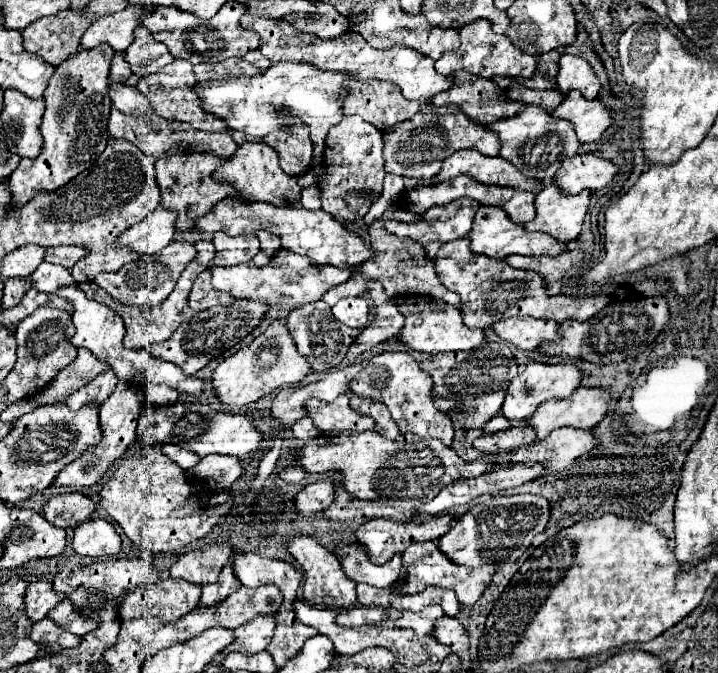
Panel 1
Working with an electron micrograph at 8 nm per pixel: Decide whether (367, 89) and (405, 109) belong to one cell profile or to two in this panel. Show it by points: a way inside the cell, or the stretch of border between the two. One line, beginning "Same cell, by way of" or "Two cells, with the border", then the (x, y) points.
Same cell, by way of (384, 100)

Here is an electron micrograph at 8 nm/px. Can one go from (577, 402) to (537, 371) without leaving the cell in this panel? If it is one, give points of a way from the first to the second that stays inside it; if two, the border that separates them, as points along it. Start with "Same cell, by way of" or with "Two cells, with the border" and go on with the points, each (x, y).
Two cells, with the border (528, 421), (542, 403), (550, 399), (565, 399), (581, 385)

